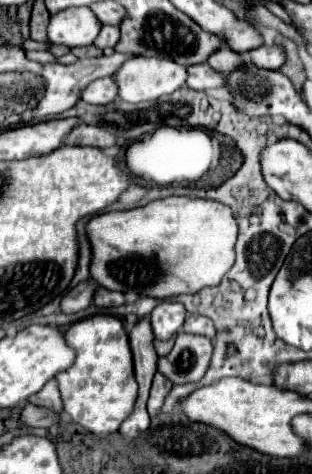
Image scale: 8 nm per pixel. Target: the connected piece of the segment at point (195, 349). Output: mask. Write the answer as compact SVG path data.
M180 332L172 352L160 358L158 370L174 384L198 382L208 370L212 352L214 342L210 338Z

